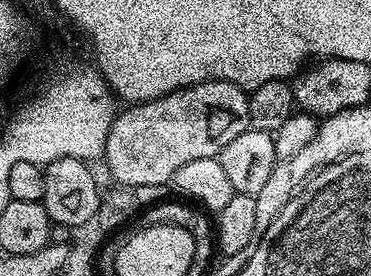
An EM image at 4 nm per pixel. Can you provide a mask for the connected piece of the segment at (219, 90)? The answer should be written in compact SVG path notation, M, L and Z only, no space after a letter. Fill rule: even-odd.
M211 79L208 83L197 83L191 87L181 87L171 95L153 99L147 103L135 103L127 106L126 111L119 110L114 117L114 124L108 133L104 164L110 170L115 184L124 185L160 185L169 184L180 165L188 161L215 158L222 152L228 141L240 137L250 127L248 117L249 94L223 79Z

